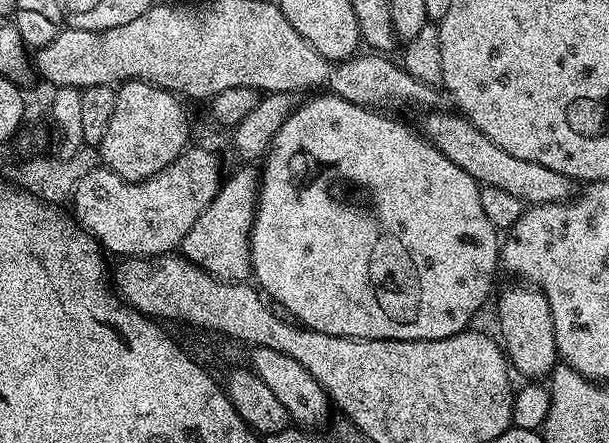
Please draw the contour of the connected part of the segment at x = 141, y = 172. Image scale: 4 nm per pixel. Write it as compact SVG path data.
M124 82L116 89L117 104L113 108L113 120L109 120L109 129L105 140L97 147L97 154L103 157L102 165L117 172L125 180L140 182L168 166L180 152L187 149L187 114L183 111L184 103L167 90L157 88L148 82Z

